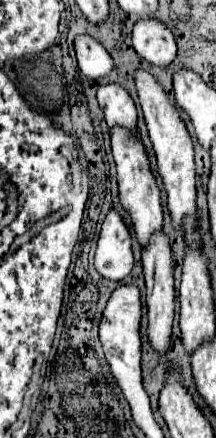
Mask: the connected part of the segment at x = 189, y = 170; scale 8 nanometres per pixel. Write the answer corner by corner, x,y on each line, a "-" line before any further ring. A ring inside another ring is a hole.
135,70
133,74
135,78
135,86
137,86
137,94
139,94
139,102
143,108
143,116
149,128
149,136
153,142
153,150
157,156
157,164
159,164
159,174
163,178
167,196
169,196
169,210
171,210
171,218
175,224
175,230
179,234
183,234
181,230
181,218
191,214
195,210
195,162
193,162
193,140
187,132
187,126
183,124
177,108
171,104
171,100
167,98
163,86
157,82
157,78
147,72
147,70

